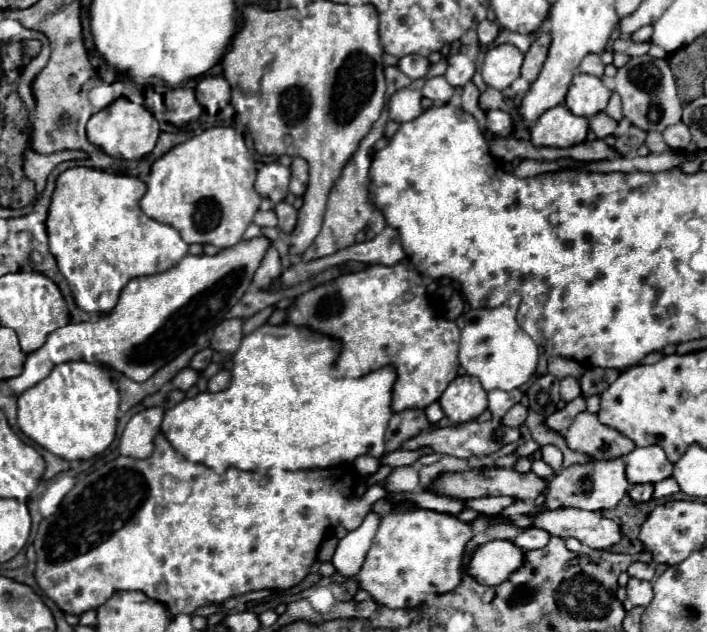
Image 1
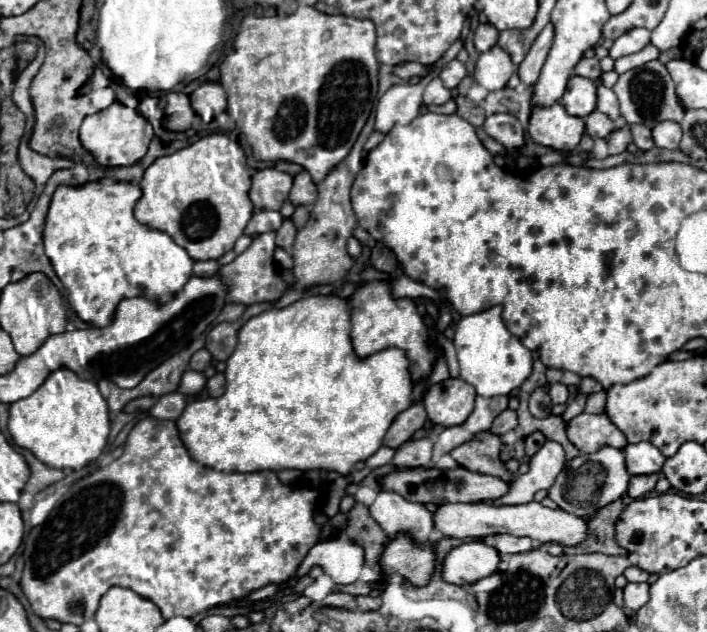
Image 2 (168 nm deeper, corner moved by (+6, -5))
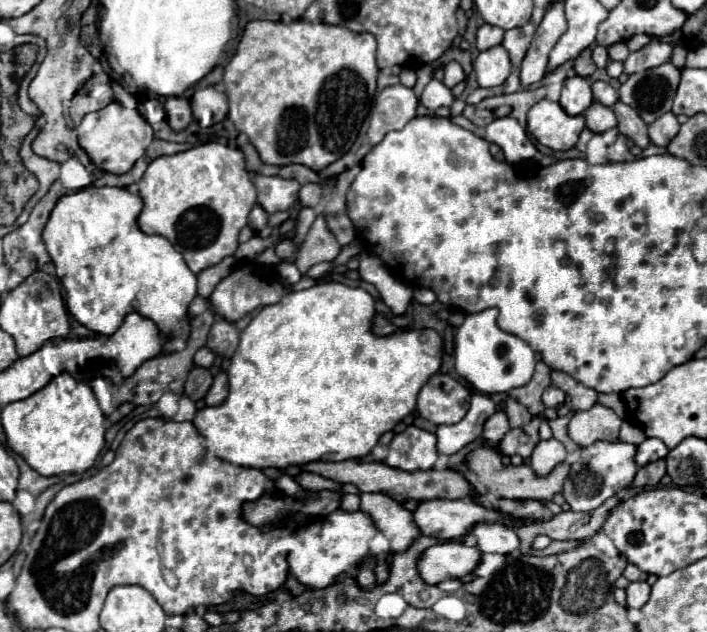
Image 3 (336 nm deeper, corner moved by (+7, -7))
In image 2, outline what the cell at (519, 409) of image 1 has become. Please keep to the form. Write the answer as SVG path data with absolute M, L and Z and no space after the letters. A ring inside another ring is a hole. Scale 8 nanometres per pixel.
M506 408L502 414L496 416L496 420L494 420L490 432L494 432L496 436L502 436L502 434L514 430L516 424L518 424L518 416L516 416L516 412L510 410L510 408Z

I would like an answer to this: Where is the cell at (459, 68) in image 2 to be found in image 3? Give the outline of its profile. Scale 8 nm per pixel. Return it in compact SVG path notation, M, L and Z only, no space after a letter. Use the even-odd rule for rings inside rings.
M451 60L451 62L445 64L445 78L443 78L443 84L445 84L447 88L453 88L453 86L459 84L463 78L465 78L465 74L463 74L463 68L461 68L459 62Z

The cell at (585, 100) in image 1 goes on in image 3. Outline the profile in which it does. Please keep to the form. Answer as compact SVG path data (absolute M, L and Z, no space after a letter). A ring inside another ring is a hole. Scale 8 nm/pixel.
M573 76L565 80L565 86L561 90L561 100L559 104L569 116L579 116L583 114L591 104L593 104L593 94L591 94L591 84L587 78Z

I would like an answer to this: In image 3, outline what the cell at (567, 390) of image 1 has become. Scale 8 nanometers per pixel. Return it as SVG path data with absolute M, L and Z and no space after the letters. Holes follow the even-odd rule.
M549 386L549 388L545 390L545 394L543 394L543 404L545 404L545 406L557 408L557 406L561 406L563 402L565 402L565 392L563 392L563 390L559 390L557 386Z

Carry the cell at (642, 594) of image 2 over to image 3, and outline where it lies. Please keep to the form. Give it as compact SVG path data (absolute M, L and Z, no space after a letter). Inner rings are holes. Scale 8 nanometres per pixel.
M631 582L627 586L627 608L641 608L651 594L651 586L647 582Z

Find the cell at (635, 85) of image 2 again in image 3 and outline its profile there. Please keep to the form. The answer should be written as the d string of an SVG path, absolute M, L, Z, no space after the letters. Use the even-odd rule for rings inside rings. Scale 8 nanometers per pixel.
M669 62L631 74L619 88L619 100L631 106L645 124L651 124L671 110L679 76L679 68Z

